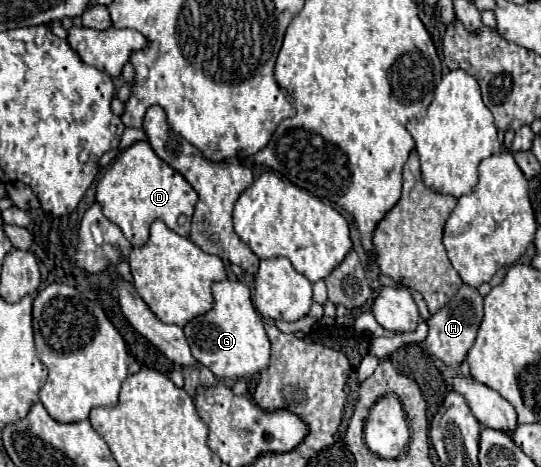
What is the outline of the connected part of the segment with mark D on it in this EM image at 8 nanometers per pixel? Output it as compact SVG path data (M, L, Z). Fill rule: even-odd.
M138 141L122 151L108 167L96 187L96 201L104 215L122 229L130 245L142 247L148 241L148 229L156 219L162 219L172 231L178 231L178 235L188 237L198 195L178 171L154 153L148 141Z

